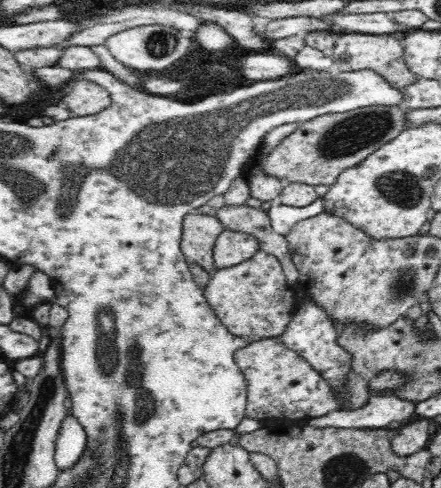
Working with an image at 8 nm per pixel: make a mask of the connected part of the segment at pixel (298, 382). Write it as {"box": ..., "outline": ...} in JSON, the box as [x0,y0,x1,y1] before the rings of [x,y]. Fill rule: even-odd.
{"box":[234,336,339,422],"outline":[[[279,336],[251,339],[245,347],[235,350],[234,360],[247,382],[246,417],[262,422],[306,421],[327,415],[339,407],[333,388],[323,374],[311,367],[299,353],[289,349],[287,344],[283,344],[283,338]]]}

